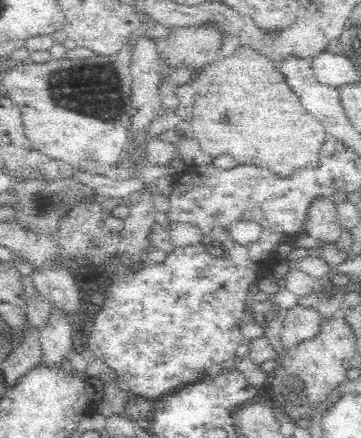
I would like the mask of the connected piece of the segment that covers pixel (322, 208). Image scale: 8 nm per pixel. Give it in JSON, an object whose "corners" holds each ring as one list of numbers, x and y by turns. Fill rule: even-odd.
{"corners":[[317,200,311,204,307,212,307,233,309,236,325,242,335,243,342,233,343,228,339,222,331,222,337,218,337,206,329,200]]}

